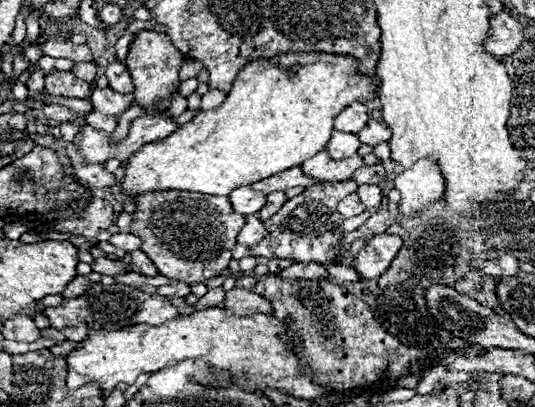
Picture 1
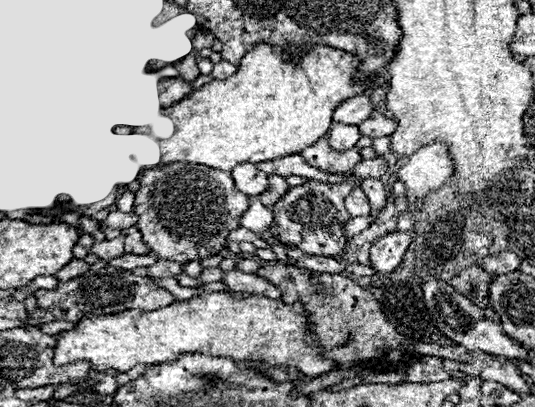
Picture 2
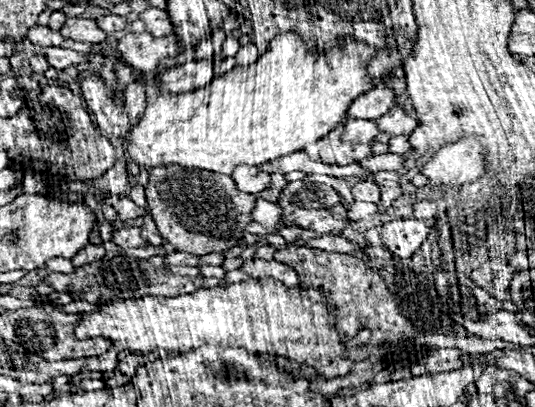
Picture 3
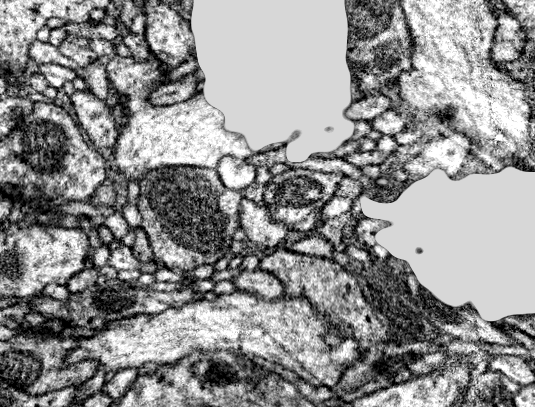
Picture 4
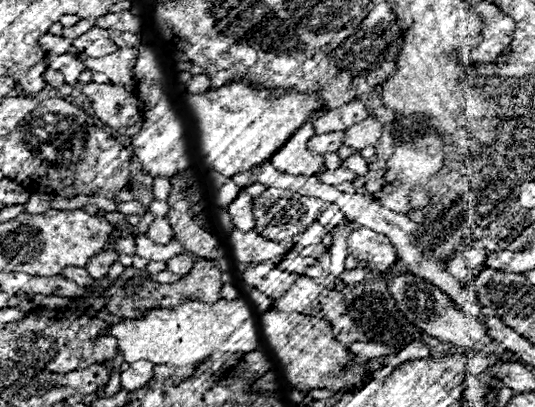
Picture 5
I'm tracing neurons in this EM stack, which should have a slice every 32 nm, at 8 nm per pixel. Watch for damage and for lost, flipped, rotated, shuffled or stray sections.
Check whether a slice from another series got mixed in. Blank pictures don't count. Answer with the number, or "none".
none

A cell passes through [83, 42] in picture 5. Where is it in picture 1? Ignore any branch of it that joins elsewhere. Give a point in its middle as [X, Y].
[64, 85]

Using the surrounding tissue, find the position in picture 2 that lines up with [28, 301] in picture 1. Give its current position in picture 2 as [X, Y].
[20, 282]

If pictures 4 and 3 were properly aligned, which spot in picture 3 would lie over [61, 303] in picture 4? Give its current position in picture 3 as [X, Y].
[69, 277]

